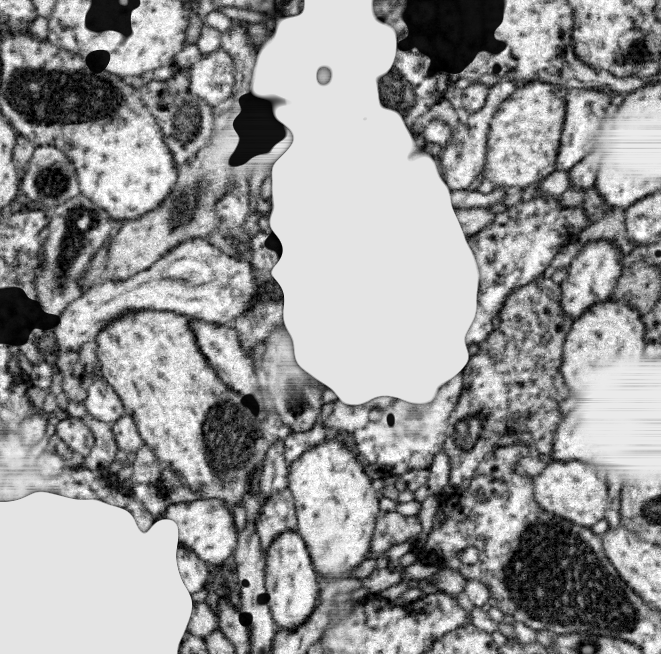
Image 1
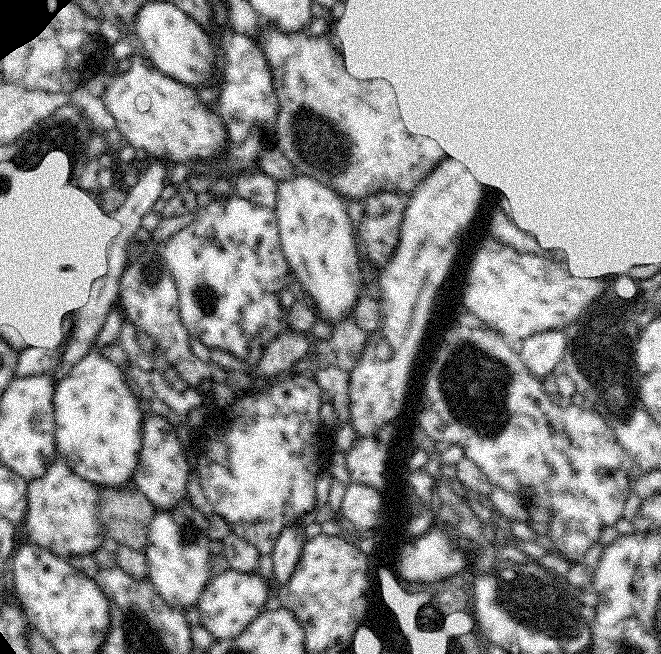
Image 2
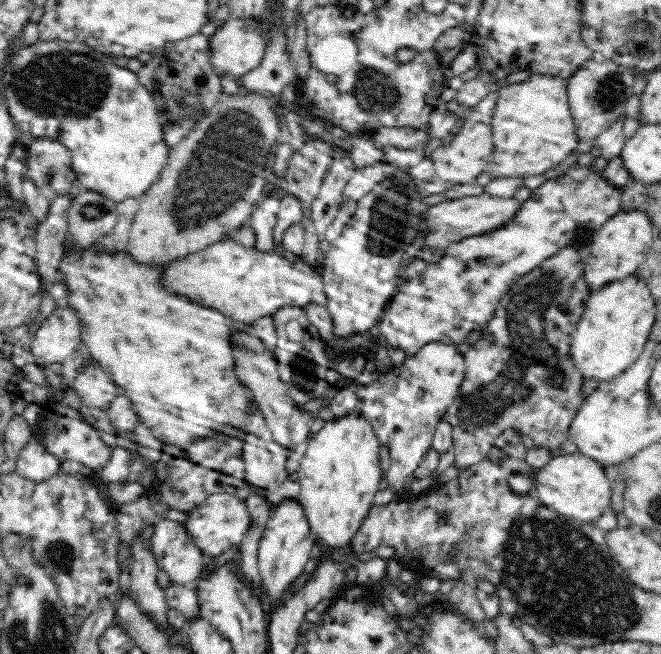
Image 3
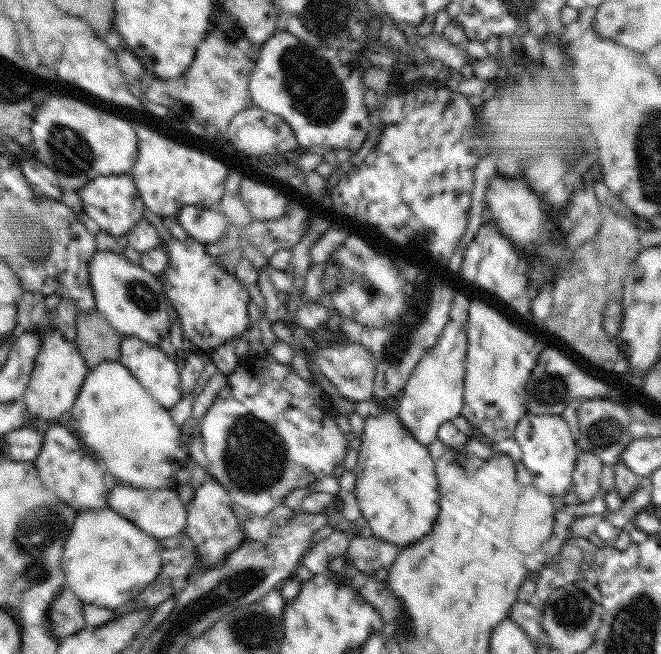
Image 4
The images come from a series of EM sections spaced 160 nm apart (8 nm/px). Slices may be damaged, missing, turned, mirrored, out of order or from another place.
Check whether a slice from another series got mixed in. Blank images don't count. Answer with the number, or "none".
none

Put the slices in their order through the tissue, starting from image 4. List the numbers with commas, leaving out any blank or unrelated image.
4, 2, 1, 3

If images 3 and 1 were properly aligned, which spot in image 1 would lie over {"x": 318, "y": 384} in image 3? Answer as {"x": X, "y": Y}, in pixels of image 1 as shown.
{"x": 305, "y": 387}

